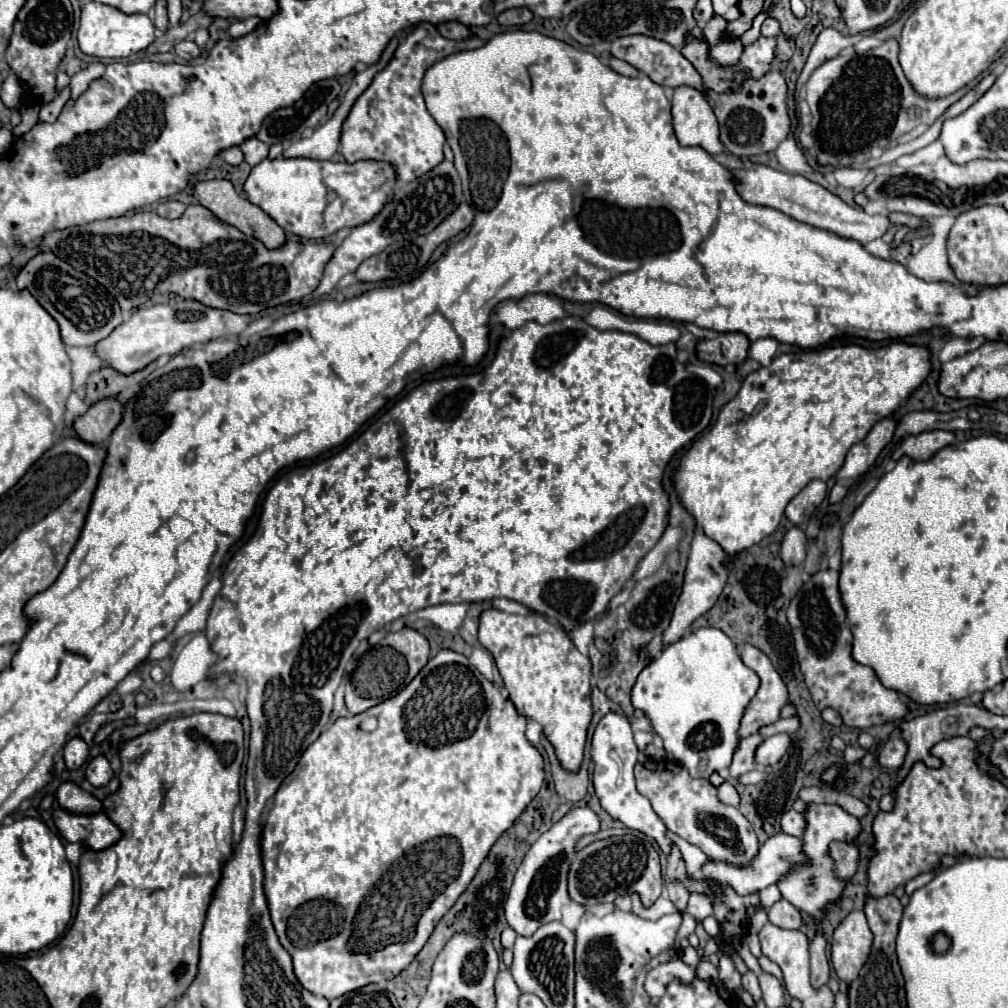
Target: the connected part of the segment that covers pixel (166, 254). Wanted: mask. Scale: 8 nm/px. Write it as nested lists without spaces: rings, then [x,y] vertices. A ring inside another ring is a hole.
[[[190,204],[190,206],[186,208],[186,212],[184,212],[178,220],[162,218],[162,216],[158,216],[156,212],[136,212],[136,214],[132,214],[132,216],[96,220],[96,222],[90,222],[90,224],[84,224],[84,226],[72,226],[72,228],[64,228],[64,230],[52,230],[52,232],[46,232],[46,234],[44,234],[44,238],[40,240],[38,248],[40,248],[40,250],[50,250],[50,252],[54,252],[58,258],[62,258],[64,262],[68,262],[74,270],[84,272],[84,274],[88,274],[90,278],[94,278],[98,284],[102,284],[102,286],[116,298],[116,302],[120,304],[120,308],[126,310],[126,312],[142,306],[144,302],[148,302],[148,298],[154,296],[156,290],[158,290],[160,294],[172,292],[172,294],[178,294],[178,296],[182,296],[182,298],[198,300],[198,302],[202,302],[202,304],[208,304],[210,308],[228,308],[228,310],[232,310],[232,312],[236,312],[236,314],[258,314],[258,312],[262,312],[264,308],[288,304],[288,302],[294,302],[294,300],[300,300],[300,298],[312,294],[312,292],[316,290],[318,282],[320,282],[324,264],[332,258],[332,252],[334,252],[334,246],[332,246],[332,244],[316,244],[316,242],[308,242],[308,240],[286,240],[280,248],[270,250],[270,248],[266,248],[260,240],[242,234],[238,228],[234,228],[234,226],[218,220],[212,212],[208,212],[206,208],[196,206],[196,204]]]

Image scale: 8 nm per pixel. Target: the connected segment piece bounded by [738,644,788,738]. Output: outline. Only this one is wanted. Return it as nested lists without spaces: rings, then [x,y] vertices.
[[[746,644],[742,650],[742,662],[760,678],[760,688],[746,706],[738,728],[738,736],[746,738],[780,718],[780,708],[788,702],[788,690],[768,656],[758,648]]]

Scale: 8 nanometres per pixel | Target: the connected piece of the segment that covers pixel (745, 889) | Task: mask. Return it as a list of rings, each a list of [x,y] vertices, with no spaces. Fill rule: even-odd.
[[[780,832],[780,834],[776,834],[776,836],[770,836],[770,838],[760,846],[760,852],[758,852],[756,860],[752,860],[752,864],[742,866],[742,868],[736,868],[736,866],[730,866],[730,864],[720,864],[720,862],[708,860],[708,862],[702,866],[702,872],[704,872],[706,878],[712,878],[712,880],[718,880],[718,882],[730,884],[736,892],[740,892],[740,894],[744,896],[744,894],[760,892],[760,890],[764,890],[766,886],[780,882],[780,880],[792,870],[792,864],[806,864],[806,862],[808,862],[808,858],[806,858],[806,854],[802,852],[802,838],[788,836],[788,834]]]

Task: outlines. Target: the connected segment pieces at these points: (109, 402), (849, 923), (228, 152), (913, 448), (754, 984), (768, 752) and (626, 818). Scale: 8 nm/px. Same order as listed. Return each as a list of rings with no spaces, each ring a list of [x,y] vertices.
[[[104,398],[92,404],[86,414],[78,416],[72,428],[82,442],[102,446],[104,440],[108,440],[108,436],[114,432],[116,424],[120,424],[120,416],[122,404],[116,398]]]
[[[862,910],[850,912],[832,936],[832,966],[836,976],[844,982],[852,982],[864,962],[868,960],[872,946],[872,932],[868,928],[866,916]]]
[[[232,146],[232,148],[222,150],[218,156],[220,156],[224,162],[232,164],[232,166],[238,166],[238,164],[244,160],[244,154],[240,152],[240,148],[238,148],[238,146]]]
[[[932,430],[932,432],[922,432],[922,434],[916,434],[916,436],[904,438],[900,448],[912,460],[930,460],[938,450],[952,444],[954,440],[956,440],[954,432]]]
[[[746,972],[744,976],[742,976],[742,988],[746,990],[746,992],[750,992],[752,994],[752,998],[754,998],[754,1006],[760,1002],[760,986],[758,986],[758,978],[752,974],[752,972]]]
[[[776,734],[776,736],[764,738],[762,744],[754,752],[754,762],[762,764],[762,766],[776,764],[784,756],[788,744],[790,744],[790,736],[788,734]]]
[[[606,714],[592,736],[592,750],[590,750],[592,762],[594,762],[594,792],[600,800],[600,806],[614,818],[620,820],[626,828],[630,830],[638,830],[644,832],[646,836],[650,836],[652,840],[658,842],[658,846],[662,848],[664,854],[670,854],[670,840],[664,836],[664,822],[656,816],[656,812],[652,810],[650,802],[636,790],[636,782],[634,782],[634,766],[638,762],[638,748],[634,744],[634,736],[632,736],[632,728],[626,716],[620,714]]]

